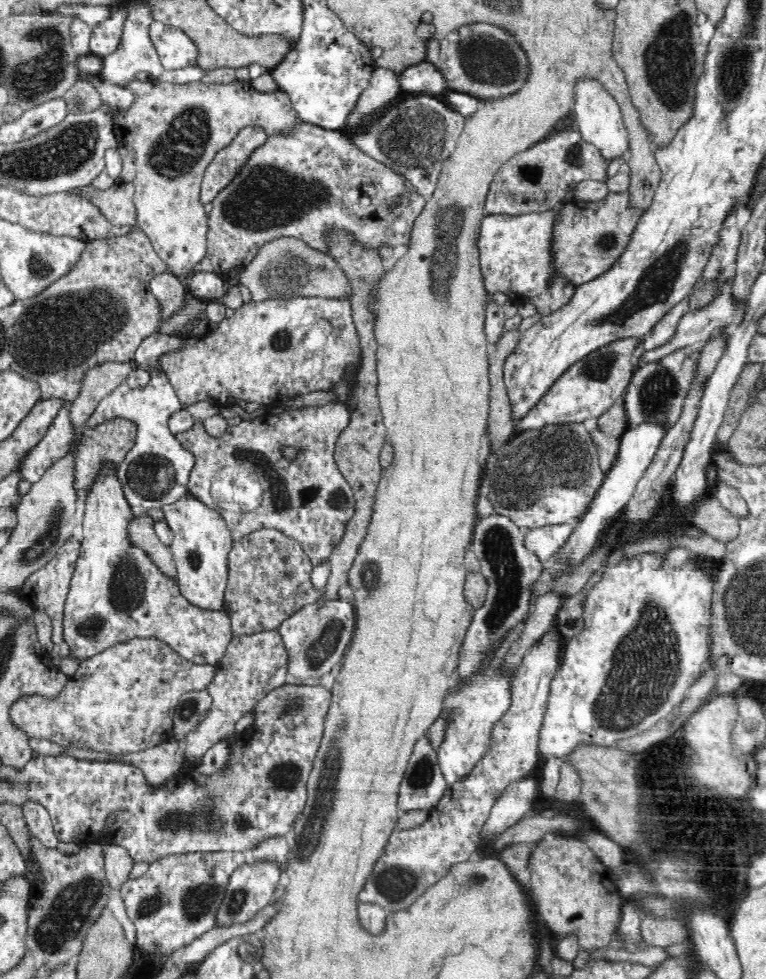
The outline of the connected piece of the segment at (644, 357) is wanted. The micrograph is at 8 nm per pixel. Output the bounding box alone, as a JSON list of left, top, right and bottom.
[634,291,747,372]

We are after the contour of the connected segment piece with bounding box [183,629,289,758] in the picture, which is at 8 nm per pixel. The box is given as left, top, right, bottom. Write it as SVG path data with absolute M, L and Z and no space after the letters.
M278 629L234 635L223 657L215 665L215 674L207 688L212 699L210 708L204 719L188 734L183 745L185 754L198 758L217 742L227 736L232 737L238 720L244 714L257 709L256 704L270 690L289 681L287 668L287 652Z

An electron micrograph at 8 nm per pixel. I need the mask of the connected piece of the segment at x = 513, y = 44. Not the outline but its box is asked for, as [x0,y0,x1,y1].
[439,22,529,97]

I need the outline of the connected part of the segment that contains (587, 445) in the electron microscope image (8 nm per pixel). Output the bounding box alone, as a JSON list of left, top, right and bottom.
[488,423,606,530]

